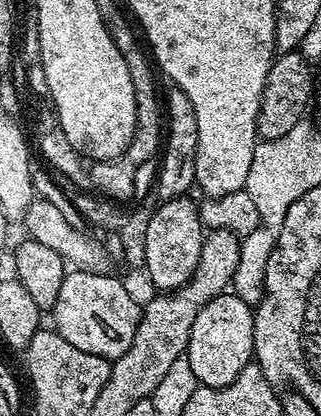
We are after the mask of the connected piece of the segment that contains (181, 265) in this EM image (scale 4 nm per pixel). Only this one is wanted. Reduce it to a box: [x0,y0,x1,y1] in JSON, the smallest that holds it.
[143,196,205,293]

